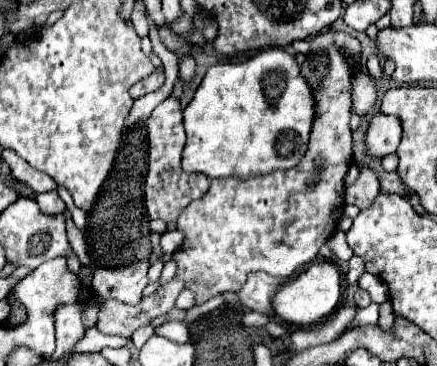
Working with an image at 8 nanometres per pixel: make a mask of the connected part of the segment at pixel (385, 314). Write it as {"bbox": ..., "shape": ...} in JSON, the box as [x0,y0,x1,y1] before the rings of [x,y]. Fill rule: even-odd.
{"bbox":[379,300,395,330],"shape":[[[387,300],[387,302],[383,302],[383,304],[381,304],[381,314],[379,314],[379,326],[387,330],[387,328],[389,328],[391,324],[393,324],[393,318],[395,318],[395,316],[393,316],[392,305],[391,302]]]}

